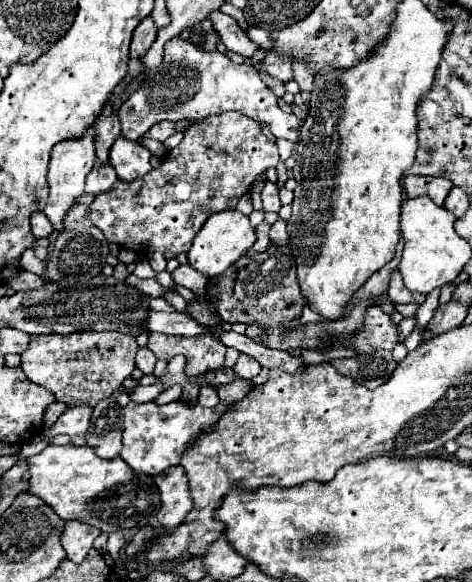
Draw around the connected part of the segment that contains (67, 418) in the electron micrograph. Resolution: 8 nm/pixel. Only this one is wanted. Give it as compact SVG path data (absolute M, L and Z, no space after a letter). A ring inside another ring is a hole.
M70 405L54 423L52 429L46 429L42 433L44 439L50 439L58 433L66 433L72 439L72 445L84 443L84 435L90 423L90 415L92 415L92 407L90 405Z

